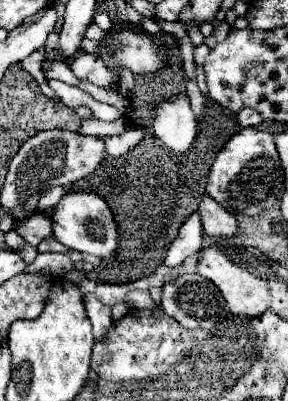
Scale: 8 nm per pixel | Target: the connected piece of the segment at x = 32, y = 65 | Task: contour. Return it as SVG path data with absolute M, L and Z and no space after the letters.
M39 49L30 54L26 59L19 62L22 69L27 70L38 82L38 85L47 97L60 100L55 92L47 84L47 80L42 73L42 63L44 61L44 49Z

